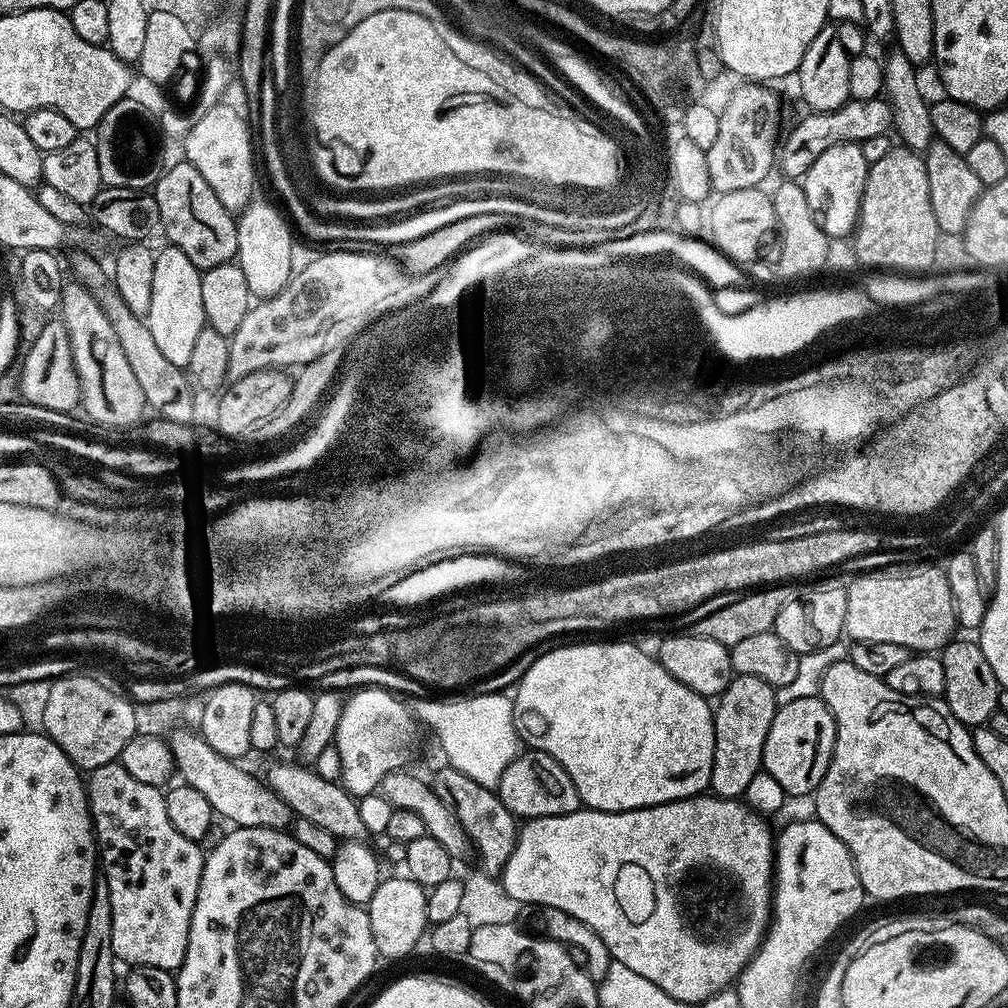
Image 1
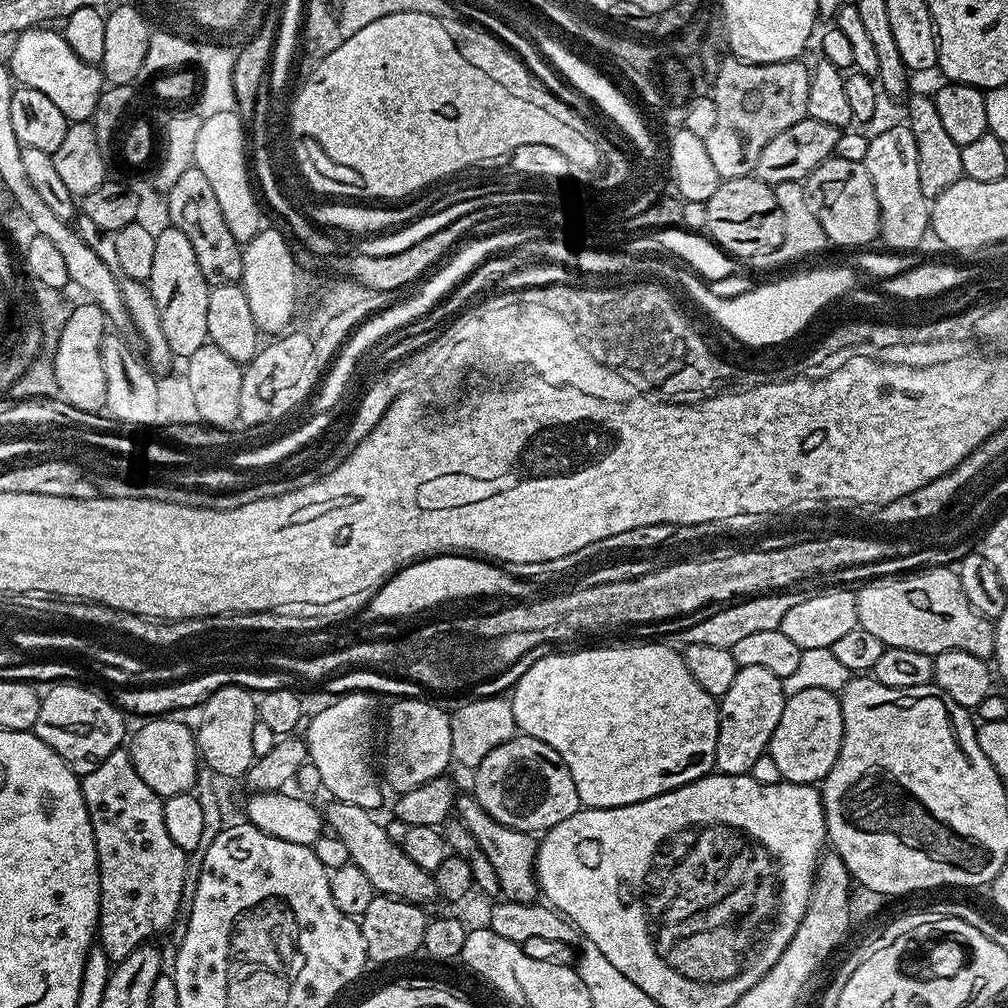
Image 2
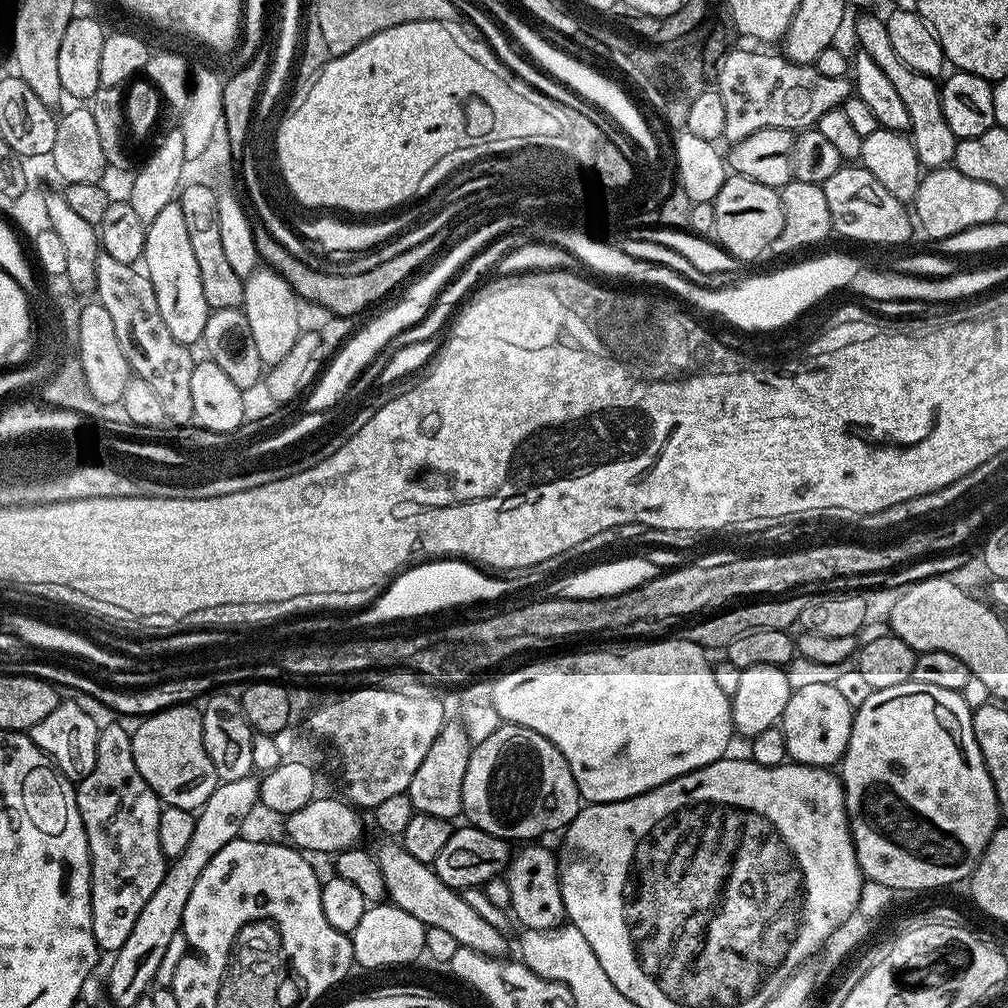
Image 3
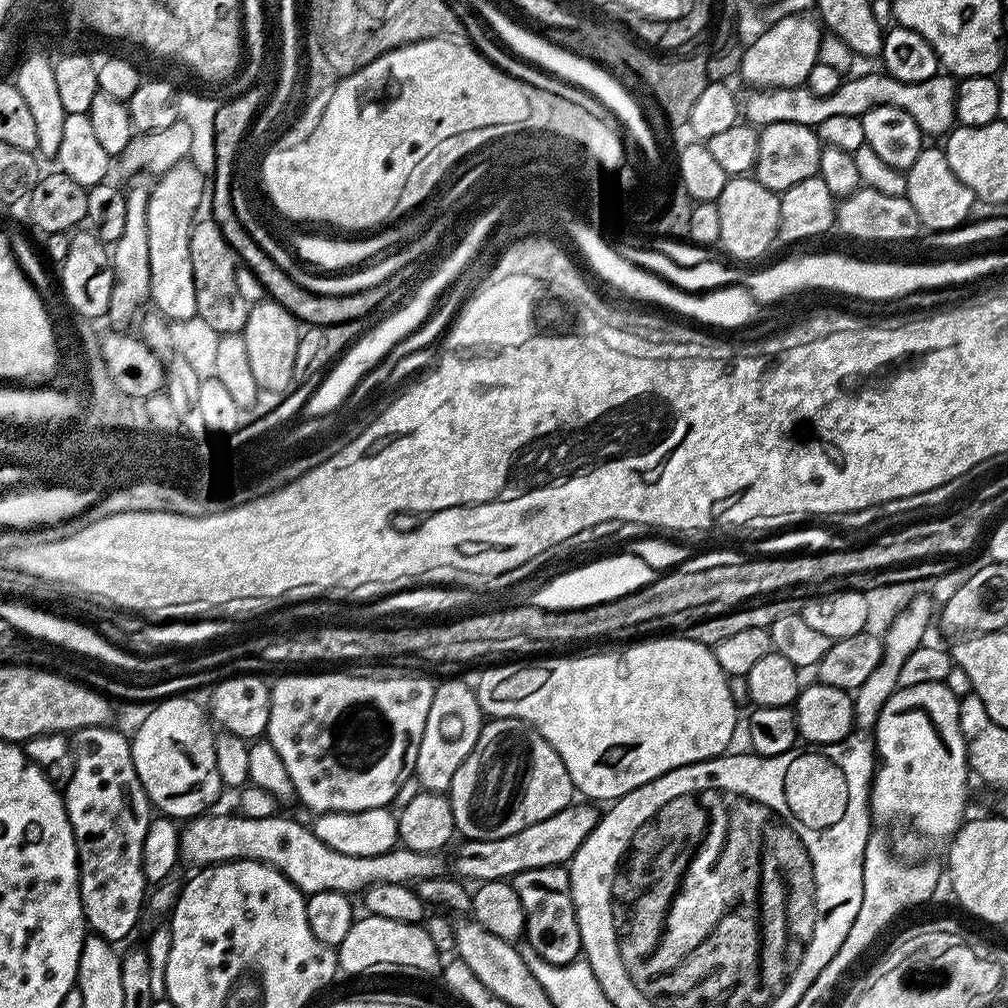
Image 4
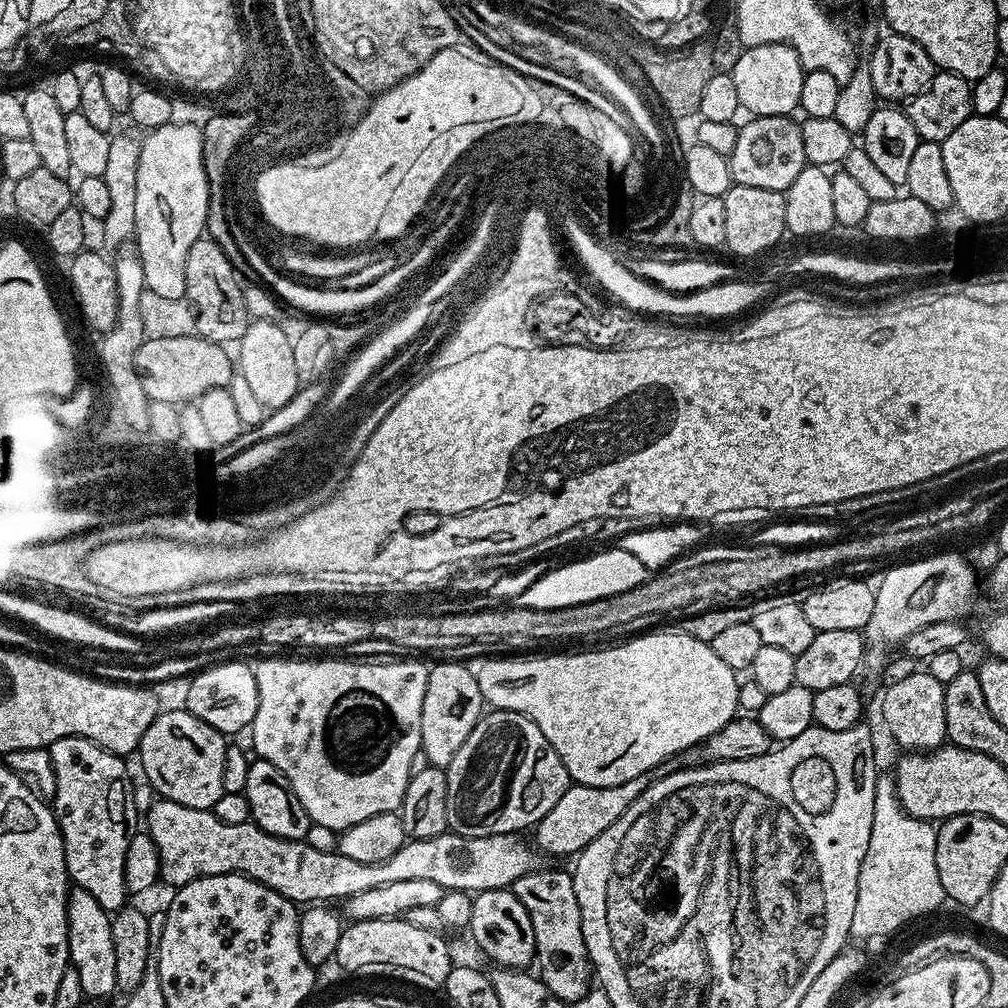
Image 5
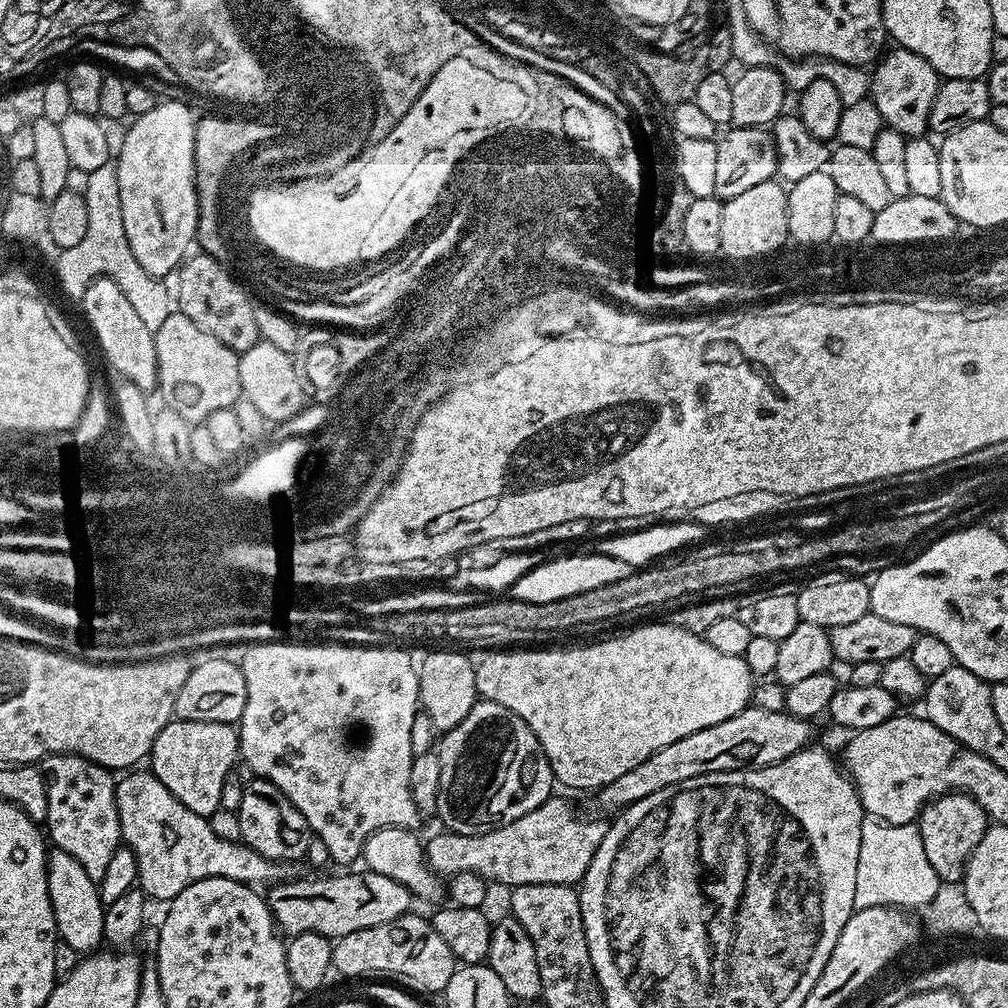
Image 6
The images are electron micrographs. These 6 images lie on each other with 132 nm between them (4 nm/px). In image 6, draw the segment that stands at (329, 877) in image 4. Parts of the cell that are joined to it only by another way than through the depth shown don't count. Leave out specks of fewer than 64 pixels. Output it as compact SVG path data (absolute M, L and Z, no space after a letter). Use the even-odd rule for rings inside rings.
M132 770L116 782L120 838L138 858L138 887L153 901L170 902L186 886L202 878L221 876L253 886L271 886L297 879L297 865L267 860L243 842L223 840L210 830L205 817L194 814L151 771ZM553 794L549 800L542 802L542 806L538 806L538 810L530 810L530 814L522 814L522 818L489 832L458 834L440 830L437 836L426 840L424 859L427 860L433 872L444 878L450 878L459 872L473 872L493 885L567 884L576 886L583 880L598 846L602 846L602 838L606 838L608 826L607 819L591 820L588 816L579 816L570 801L563 800L560 794Z

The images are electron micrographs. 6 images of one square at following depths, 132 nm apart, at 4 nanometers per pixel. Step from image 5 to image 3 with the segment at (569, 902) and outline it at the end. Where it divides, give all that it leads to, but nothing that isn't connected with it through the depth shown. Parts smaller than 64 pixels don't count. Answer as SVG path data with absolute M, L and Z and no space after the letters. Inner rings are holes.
M528 842L523 845L521 852L517 851L508 861L506 879L510 886L510 912L520 923L521 929L533 928L543 932L551 932L553 928L559 928L565 923L564 903L562 902L562 890L560 889L560 865L557 857L548 848L543 848L543 843Z

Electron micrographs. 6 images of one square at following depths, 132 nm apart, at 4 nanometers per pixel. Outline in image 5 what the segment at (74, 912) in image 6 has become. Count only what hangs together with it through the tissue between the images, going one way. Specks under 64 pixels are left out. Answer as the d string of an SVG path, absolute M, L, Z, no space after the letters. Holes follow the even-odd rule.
M73 887L68 894L68 959L70 967L78 970L85 997L108 996L116 992L114 982L114 938L110 935L112 916L86 890Z

